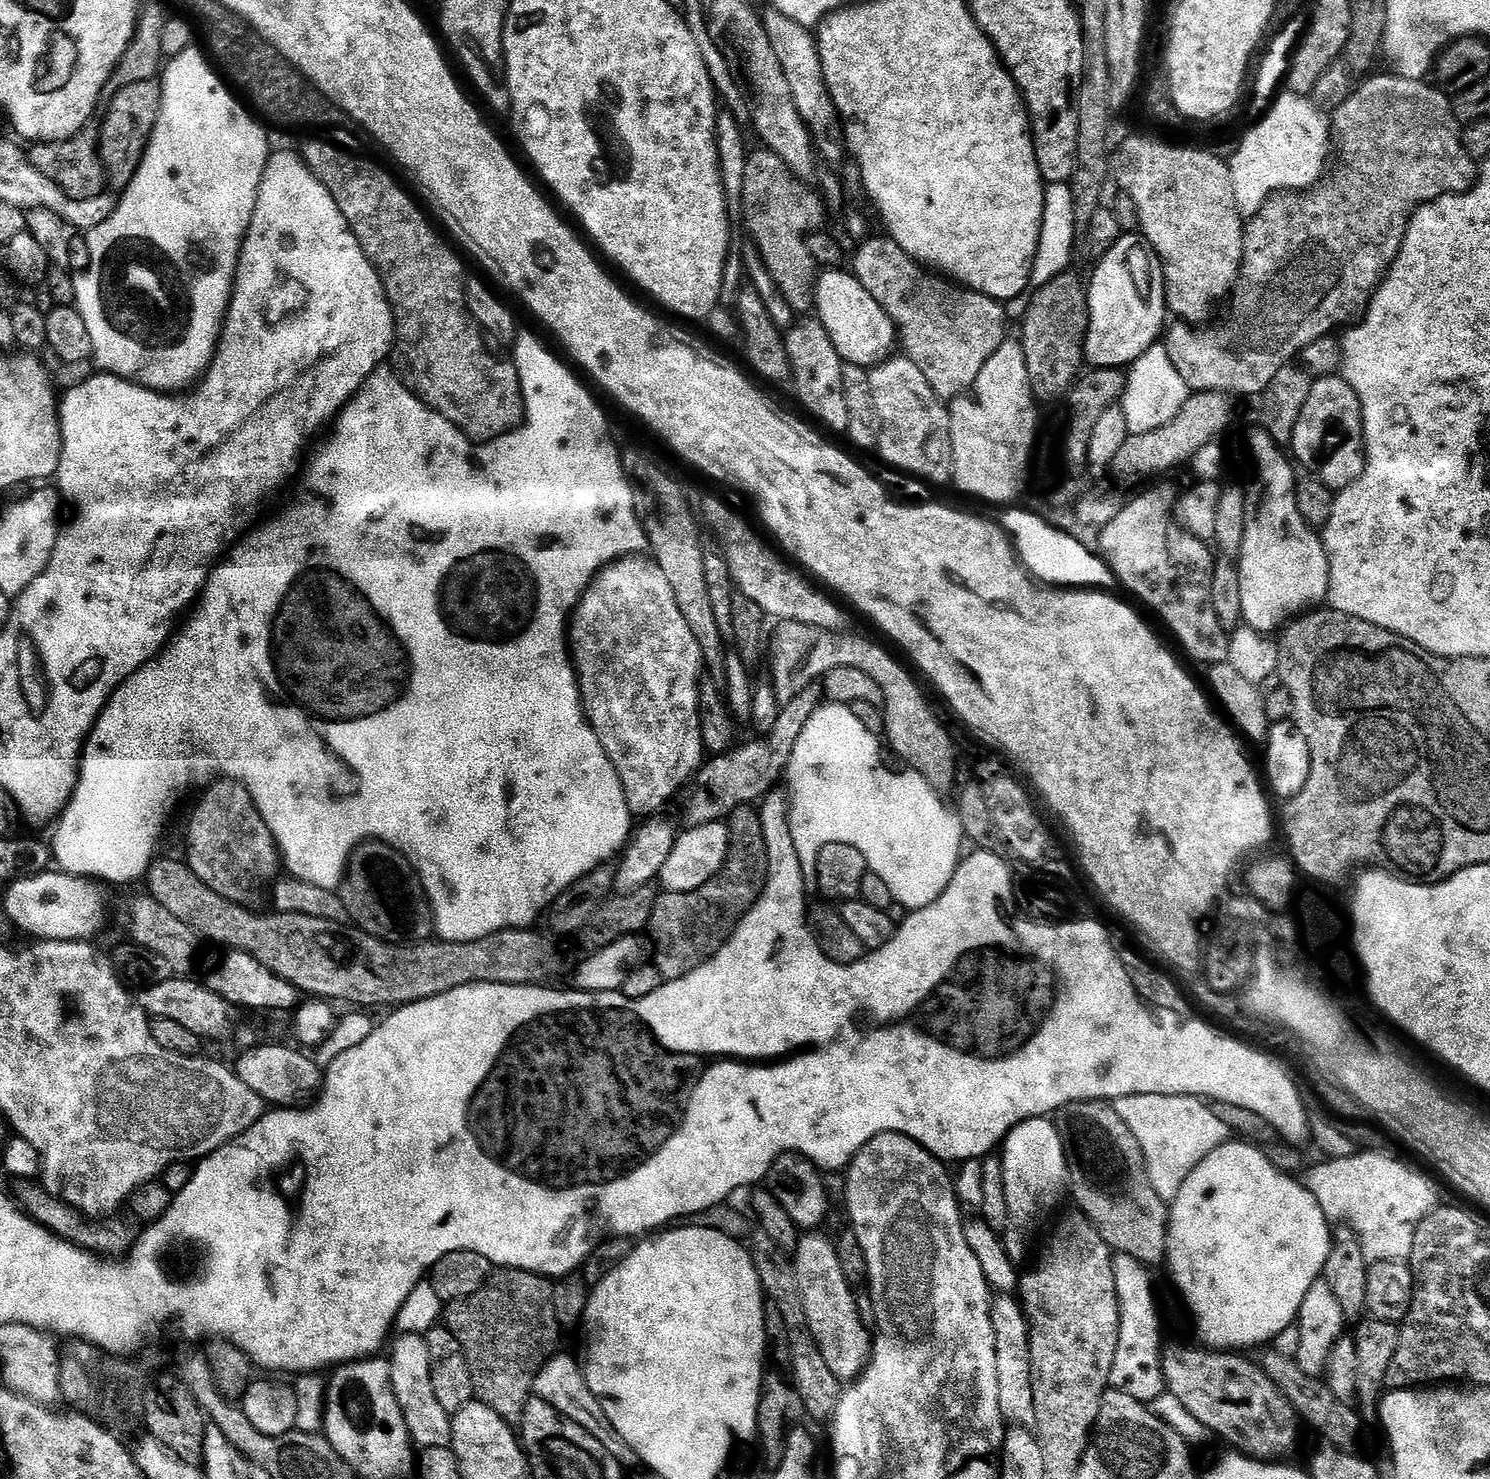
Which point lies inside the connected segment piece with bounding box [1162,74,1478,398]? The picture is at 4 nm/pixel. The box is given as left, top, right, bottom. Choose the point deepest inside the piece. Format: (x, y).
(1312, 260)

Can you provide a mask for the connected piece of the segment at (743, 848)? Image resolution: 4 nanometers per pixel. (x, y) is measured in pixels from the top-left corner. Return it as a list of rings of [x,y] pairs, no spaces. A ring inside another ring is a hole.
[[[737,810],[730,817],[730,843],[728,857],[724,859],[722,870],[710,882],[689,892],[661,891],[652,901],[652,913],[646,929],[647,943],[650,945],[650,960],[656,963],[656,972],[661,981],[677,980],[702,966],[732,936],[732,931],[740,925],[740,919],[756,905],[758,897],[764,893],[764,881],[768,879],[766,846],[762,838],[762,826],[755,815],[747,816],[747,811]]]

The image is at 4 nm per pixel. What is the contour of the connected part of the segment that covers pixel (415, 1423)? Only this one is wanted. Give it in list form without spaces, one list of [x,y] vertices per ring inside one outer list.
[[[404,1334],[399,1338],[401,1340],[397,1342],[392,1356],[390,1355],[390,1374],[392,1389],[398,1398],[402,1418],[406,1418],[412,1443],[421,1449],[449,1447],[452,1443],[452,1416],[442,1410],[442,1406],[438,1406],[438,1398],[434,1398],[434,1382],[430,1382],[428,1341],[420,1334]]]

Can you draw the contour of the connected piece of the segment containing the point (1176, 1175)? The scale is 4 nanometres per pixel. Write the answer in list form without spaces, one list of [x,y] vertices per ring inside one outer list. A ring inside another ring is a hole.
[[[1130,1094],[1111,1101],[1110,1107],[1116,1117],[1130,1130],[1130,1134],[1138,1138],[1138,1146],[1144,1155],[1144,1168],[1148,1172],[1150,1186],[1154,1186],[1158,1198],[1165,1202],[1170,1202],[1176,1197],[1182,1182],[1186,1182],[1186,1178],[1195,1170],[1198,1162],[1202,1162],[1202,1158],[1214,1154],[1218,1146],[1229,1143],[1234,1136],[1227,1126],[1218,1122],[1218,1118],[1214,1118],[1211,1107],[1203,1099],[1195,1096]]]

